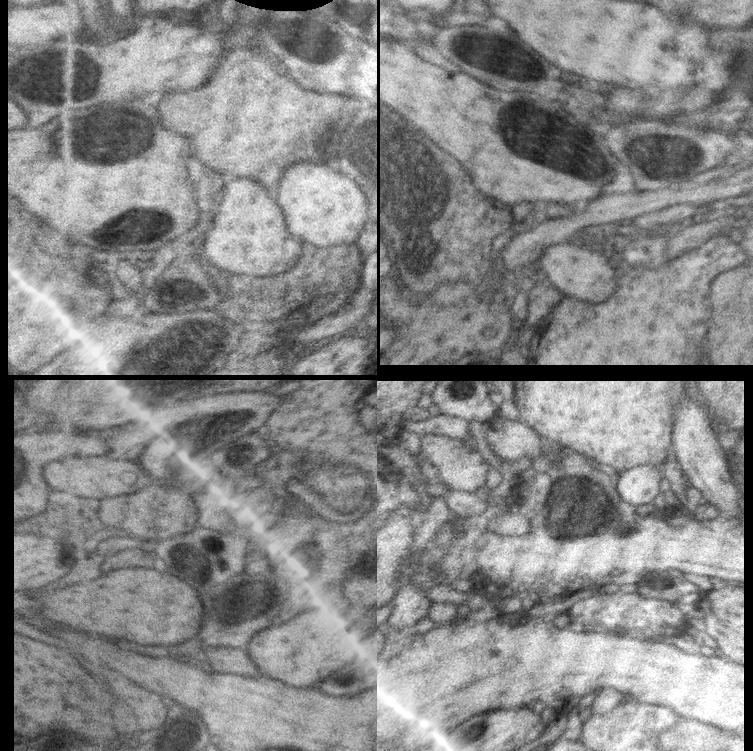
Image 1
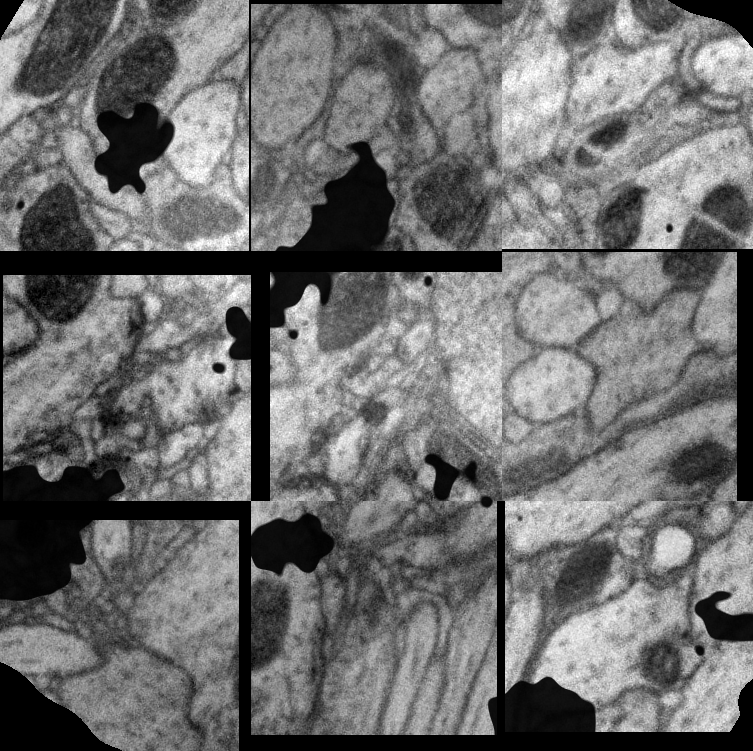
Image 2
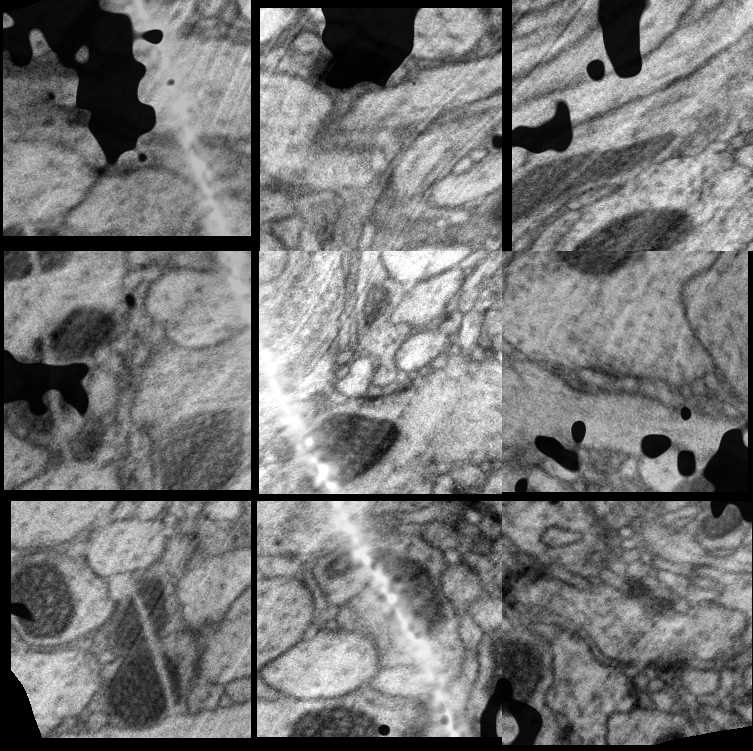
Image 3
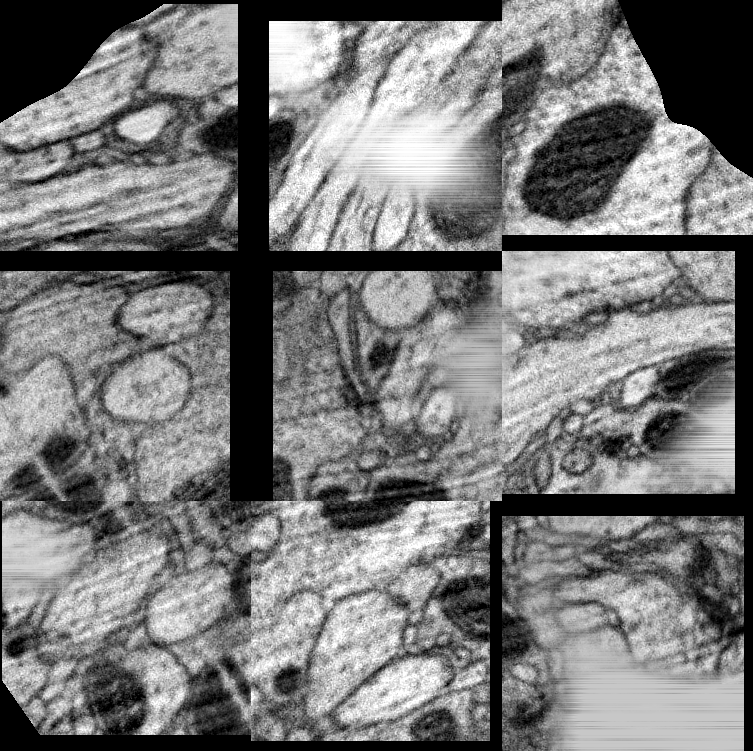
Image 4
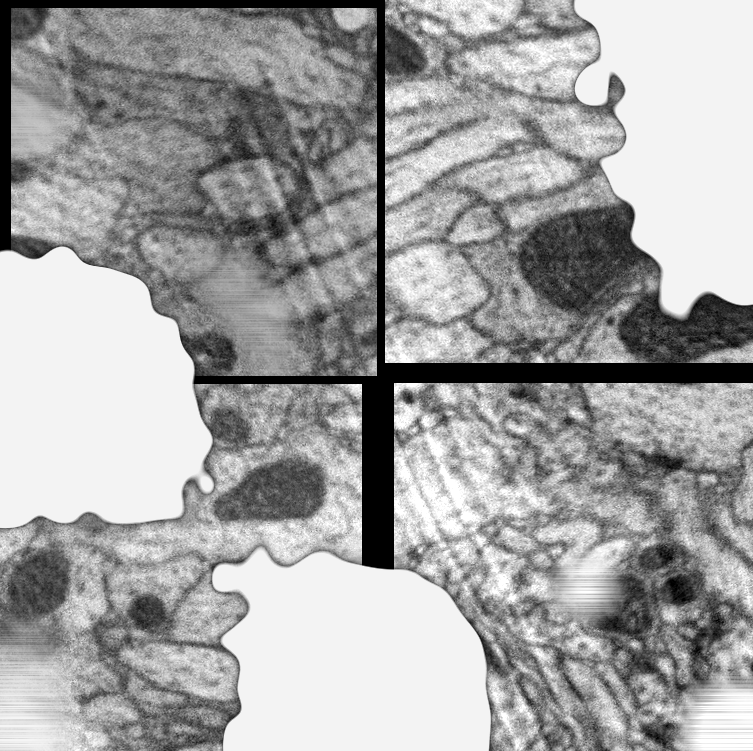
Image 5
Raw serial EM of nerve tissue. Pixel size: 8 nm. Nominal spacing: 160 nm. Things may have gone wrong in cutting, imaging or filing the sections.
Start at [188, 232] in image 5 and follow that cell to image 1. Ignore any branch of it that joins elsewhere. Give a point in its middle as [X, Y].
[251, 237]

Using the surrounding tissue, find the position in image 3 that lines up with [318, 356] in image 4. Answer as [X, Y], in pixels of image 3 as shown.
[313, 311]

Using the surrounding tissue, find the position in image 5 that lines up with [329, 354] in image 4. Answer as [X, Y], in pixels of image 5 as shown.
[344, 298]

